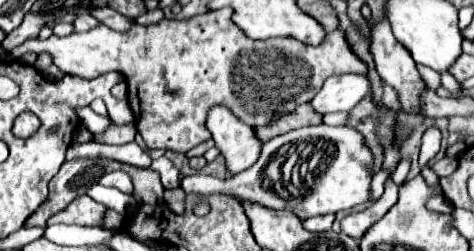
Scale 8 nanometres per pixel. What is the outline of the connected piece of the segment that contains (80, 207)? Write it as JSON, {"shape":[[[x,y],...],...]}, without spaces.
{"shape":[[[82,195],[78,199],[74,199],[74,203],[70,203],[66,209],[62,209],[58,215],[52,215],[48,219],[48,225],[56,225],[56,223],[66,223],[66,225],[102,225],[106,215],[106,207],[96,203],[94,199],[90,199],[88,195]]]}

